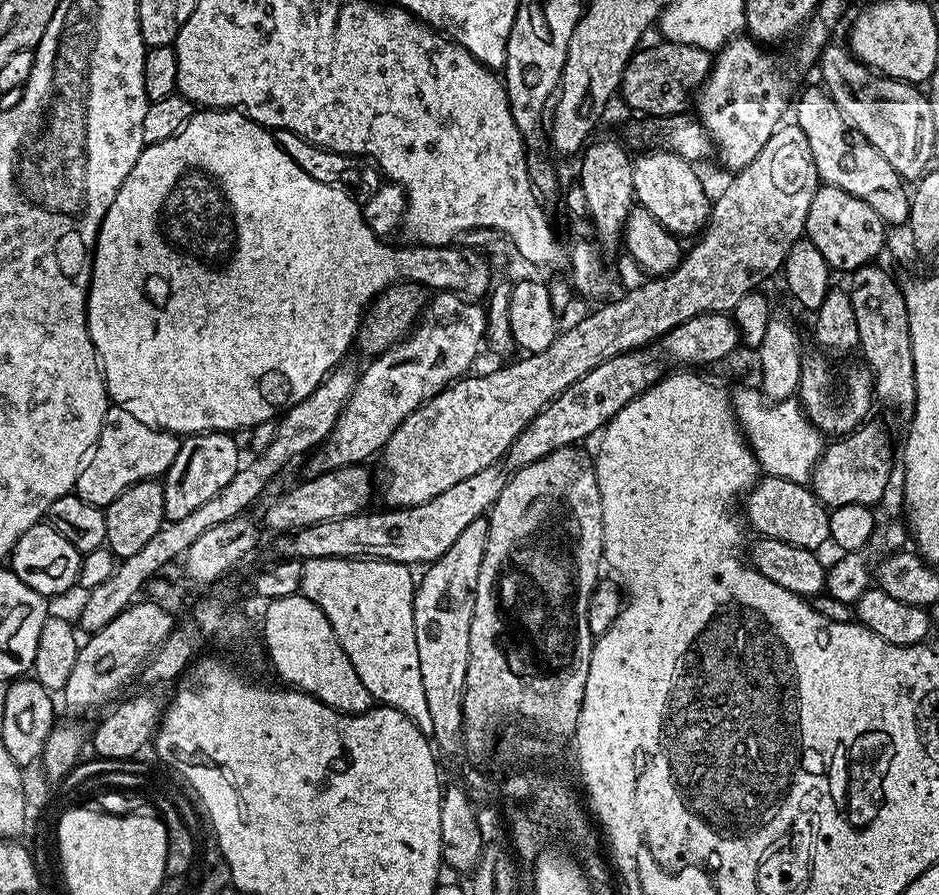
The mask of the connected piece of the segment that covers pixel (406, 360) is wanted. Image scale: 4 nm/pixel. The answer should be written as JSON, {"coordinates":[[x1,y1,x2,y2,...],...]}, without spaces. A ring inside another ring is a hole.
{"coordinates":[[436,292,433,297,408,335,390,345,385,352,379,353,373,359,376,361,365,372,363,369,359,373,356,389,353,390,342,412,338,414,331,436,307,457,309,477,326,474,327,471,346,467,348,464,364,464,370,461,368,459,383,449,390,434,398,430,398,426,407,416,414,414,414,410,421,408,426,401,432,400,443,388,461,379,471,369,468,367,475,362,476,355,485,343,485,305,472,298,457,296,454,292]]}

